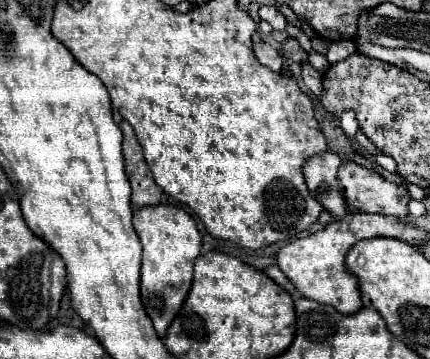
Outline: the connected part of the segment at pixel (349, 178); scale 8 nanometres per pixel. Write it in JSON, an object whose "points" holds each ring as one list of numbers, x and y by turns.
{"points":[[354,161,342,163,340,171,338,171,338,179,340,179,340,187,344,191,346,203,360,211,360,213,380,213,380,215,394,215,394,217,406,217,408,215,408,203,410,203,410,193,406,189,406,185,402,183,392,183,388,179,384,179,382,175,374,173,372,169,366,169]]}

